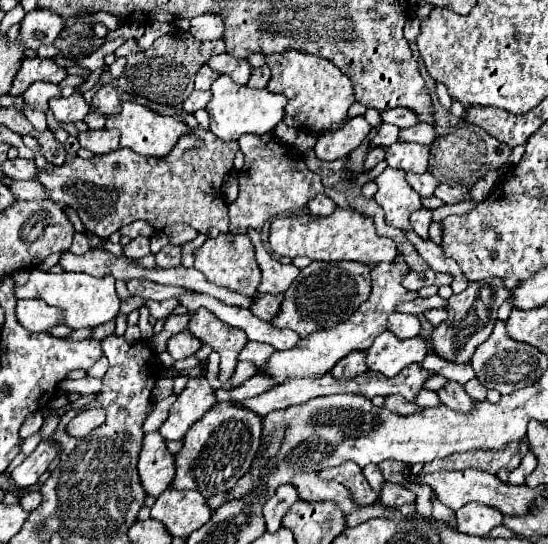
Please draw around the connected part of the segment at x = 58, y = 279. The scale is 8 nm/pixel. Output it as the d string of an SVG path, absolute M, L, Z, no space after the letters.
M38 269L30 271L30 279L24 287L16 287L16 299L32 299L40 297L46 303L60 307L64 311L64 325L70 325L74 329L80 327L98 327L110 319L114 319L120 311L120 299L114 289L114 277L104 275L104 277L92 277L86 273L44 273Z

